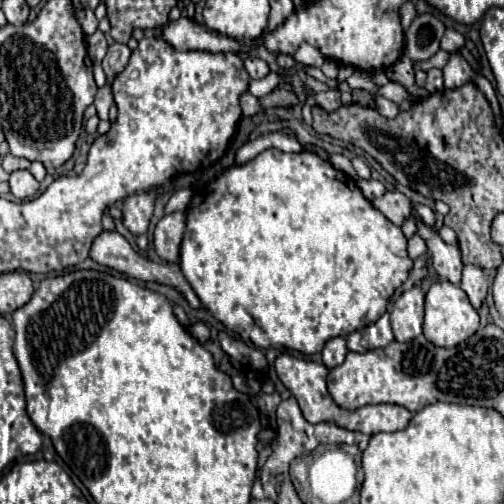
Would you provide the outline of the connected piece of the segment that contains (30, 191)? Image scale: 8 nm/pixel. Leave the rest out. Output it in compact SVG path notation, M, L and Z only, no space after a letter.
M17 170L11 174L9 178L11 182L11 194L19 200L29 200L37 194L39 190L39 182L31 176L29 170Z

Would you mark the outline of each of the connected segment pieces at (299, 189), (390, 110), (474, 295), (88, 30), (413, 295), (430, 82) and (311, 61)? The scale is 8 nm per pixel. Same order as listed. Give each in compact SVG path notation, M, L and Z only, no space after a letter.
M265 150L243 166L231 166L213 184L209 184L205 190L193 196L187 208L187 228L179 250L179 266L183 276L199 296L201 304L209 312L213 312L213 316L219 322L223 322L227 330L237 332L241 338L251 340L259 348L277 348L277 350L285 348L303 354L315 354L321 352L323 344L329 338L347 336L359 328L375 324L379 316L385 314L391 294L407 280L409 270L413 268L413 260L407 254L407 238L403 236L401 228L391 224L369 200L365 200L365 196L361 194L351 176L339 172L337 168L333 168L329 162L321 160L313 152L287 154L279 150Z
M375 96L375 108L377 108L377 112L381 112L381 116L385 116L385 118L393 118L393 116L399 114L399 106L397 106L395 102L383 98L383 96Z
M465 266L459 286L469 296L473 308L479 310L487 292L489 292L489 284L487 284L487 278L485 278L483 270L477 268L477 266Z
M91 10L75 12L75 16L77 16L77 20L79 20L79 24L81 24L81 28L83 28L85 34L93 34L97 30L99 22L97 22L97 18L95 18L95 14Z
M415 284L393 302L391 328L397 342L409 342L423 333L424 300L421 286Z
M431 68L427 72L427 84L425 84L427 92L439 92L443 90L443 74L439 68Z
M301 44L299 46L299 50L295 54L295 60L299 64L307 64L307 66L315 66L315 68L321 68L323 62L325 62L325 58L319 54L319 50L309 46L309 44Z

